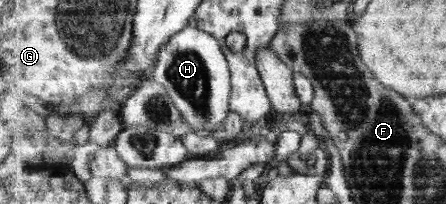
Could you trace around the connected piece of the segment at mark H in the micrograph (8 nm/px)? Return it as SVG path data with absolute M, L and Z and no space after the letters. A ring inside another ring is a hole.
M191 25L161 48L157 65L149 76L167 89L174 105L193 130L217 133L230 112L232 83L228 59L214 35Z

